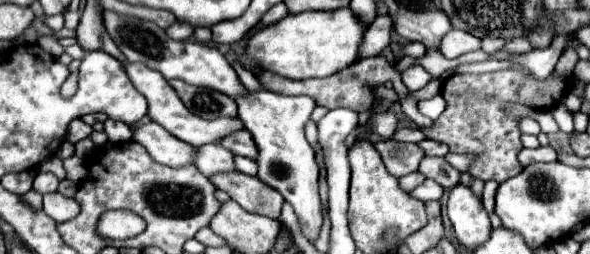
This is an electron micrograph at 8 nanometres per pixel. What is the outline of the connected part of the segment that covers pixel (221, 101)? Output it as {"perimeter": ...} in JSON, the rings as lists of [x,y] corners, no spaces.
{"perimeter":[[[170,80],[170,86],[176,90],[180,100],[184,102],[184,106],[190,112],[194,112],[196,116],[204,118],[204,120],[236,118],[238,116],[236,102],[226,94],[196,88],[196,86],[190,86],[190,84],[182,82],[182,80]]]}

